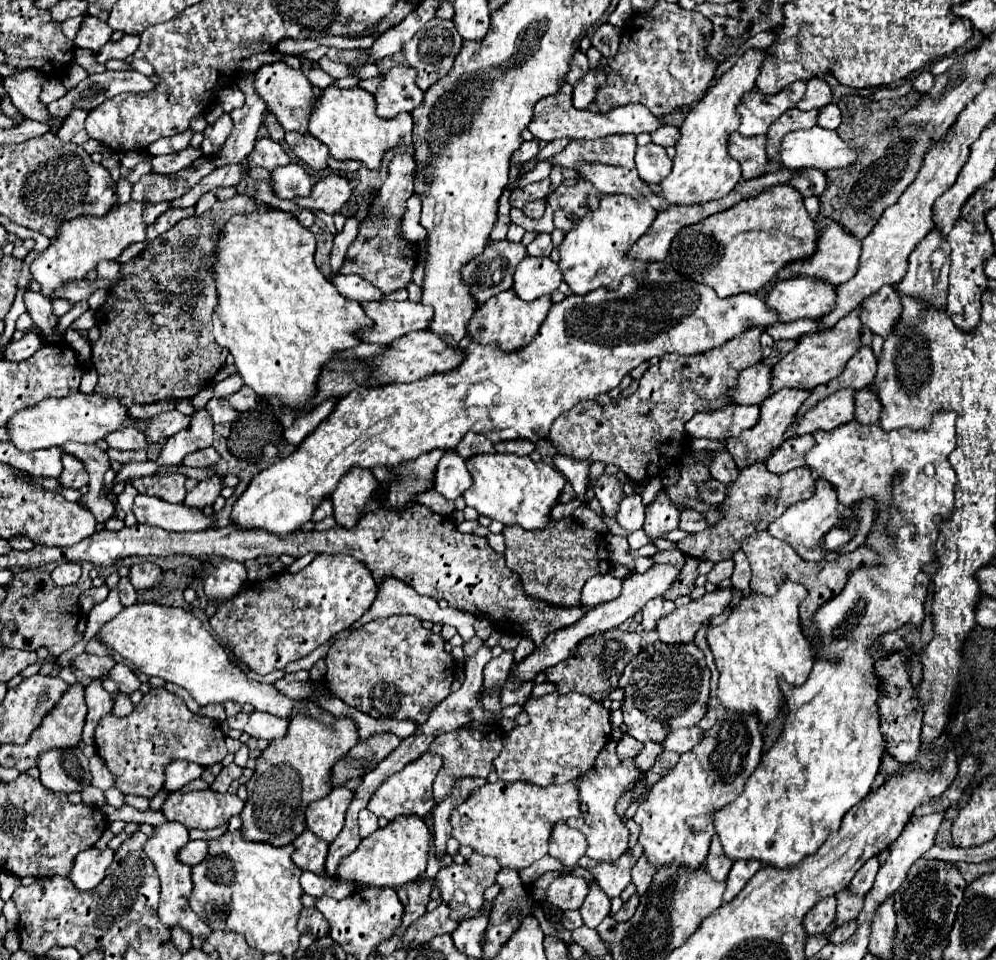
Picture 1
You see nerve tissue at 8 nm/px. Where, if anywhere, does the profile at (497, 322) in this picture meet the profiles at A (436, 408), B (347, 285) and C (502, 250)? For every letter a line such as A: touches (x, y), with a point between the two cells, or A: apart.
A: touches (518, 349)
B: apart
C: touches (494, 296)

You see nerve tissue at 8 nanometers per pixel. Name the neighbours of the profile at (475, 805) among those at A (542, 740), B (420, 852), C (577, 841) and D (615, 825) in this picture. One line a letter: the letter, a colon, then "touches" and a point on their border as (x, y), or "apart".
A: touches (537, 784)
B: apart
C: touches (550, 833)
D: touches (578, 792)

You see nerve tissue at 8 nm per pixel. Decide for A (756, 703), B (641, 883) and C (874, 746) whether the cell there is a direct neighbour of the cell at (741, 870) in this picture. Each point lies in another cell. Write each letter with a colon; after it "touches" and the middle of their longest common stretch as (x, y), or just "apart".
A: apart
B: apart
C: touches (750, 858)

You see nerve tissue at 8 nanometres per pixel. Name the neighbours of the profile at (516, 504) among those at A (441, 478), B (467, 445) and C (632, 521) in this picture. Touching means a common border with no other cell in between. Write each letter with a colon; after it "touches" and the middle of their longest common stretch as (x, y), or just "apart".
A: touches (470, 476)
B: touches (479, 454)
C: apart

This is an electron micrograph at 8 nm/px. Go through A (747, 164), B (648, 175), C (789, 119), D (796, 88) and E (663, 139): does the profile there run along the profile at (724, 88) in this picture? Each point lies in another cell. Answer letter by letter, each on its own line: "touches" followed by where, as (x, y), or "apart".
A: touches (730, 155)
B: touches (668, 173)
C: apart
D: touches (737, 104)
E: touches (678, 137)

